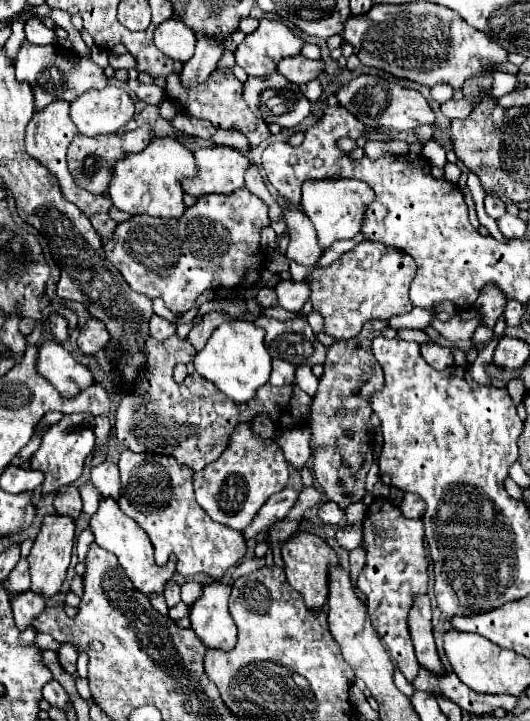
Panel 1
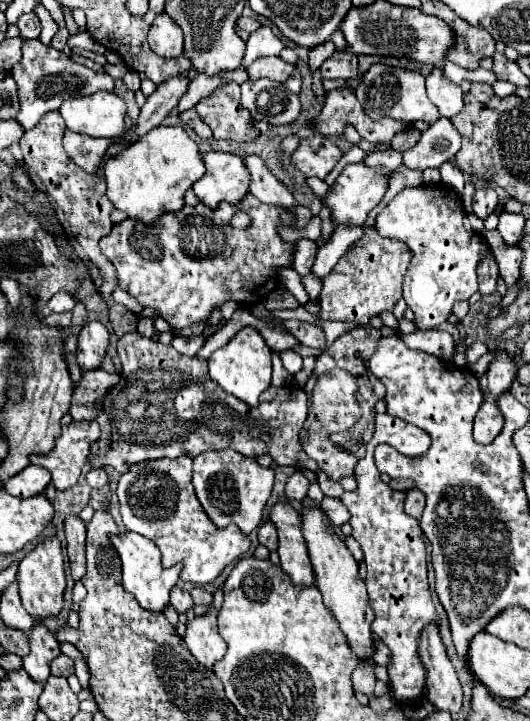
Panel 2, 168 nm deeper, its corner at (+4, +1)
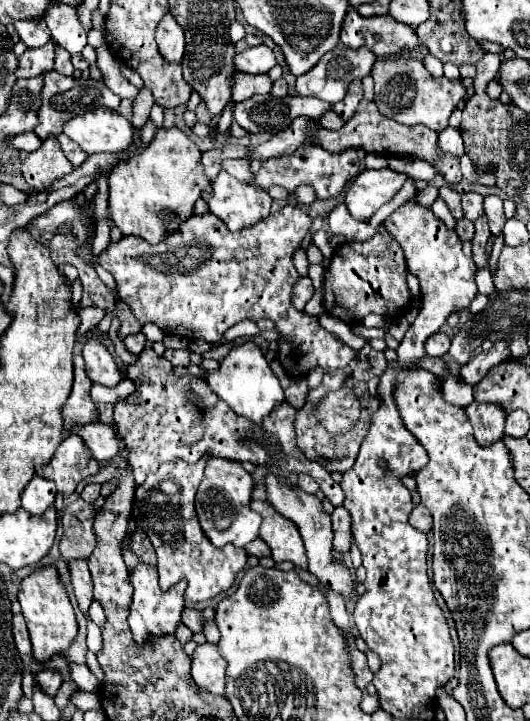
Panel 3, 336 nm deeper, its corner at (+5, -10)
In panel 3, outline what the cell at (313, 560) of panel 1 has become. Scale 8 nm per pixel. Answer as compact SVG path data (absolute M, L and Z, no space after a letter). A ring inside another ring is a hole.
M253 499L249 507L263 517L259 537L269 545L271 557L275 561L291 561L295 567L307 569L305 547L303 547L303 541L295 523L279 515L267 501Z

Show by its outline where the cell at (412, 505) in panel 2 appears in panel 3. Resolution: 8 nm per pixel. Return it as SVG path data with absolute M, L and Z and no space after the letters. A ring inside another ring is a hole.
M415 505L415 509L411 511L411 517L409 517L409 523L411 523L415 529L423 531L423 533L429 533L431 527L433 527L431 513L429 513L427 507L423 507L423 505Z

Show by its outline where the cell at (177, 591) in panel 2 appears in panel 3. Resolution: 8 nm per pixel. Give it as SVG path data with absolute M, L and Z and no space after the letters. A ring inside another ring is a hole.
M185 609L183 611L183 625L187 625L193 633L203 631L203 615L199 609Z

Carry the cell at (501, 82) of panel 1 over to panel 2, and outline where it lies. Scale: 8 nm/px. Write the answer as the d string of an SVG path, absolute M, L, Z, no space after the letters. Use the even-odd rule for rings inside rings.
M434 68L432 74L426 78L426 90L430 102L440 110L442 116L452 118L458 114L464 106L464 92L460 86L448 82L442 78L442 68Z

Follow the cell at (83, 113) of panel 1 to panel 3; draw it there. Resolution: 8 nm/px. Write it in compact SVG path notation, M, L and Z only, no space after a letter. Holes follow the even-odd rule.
M99 107L65 123L63 133L69 135L87 153L119 153L131 143L131 123L117 111Z

